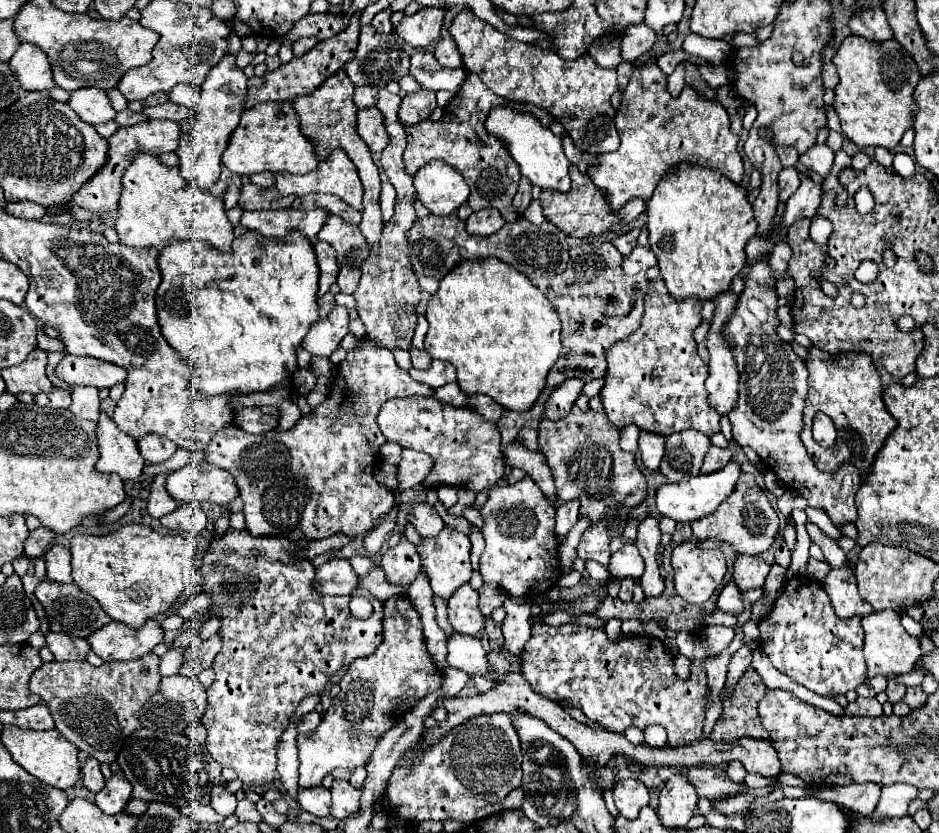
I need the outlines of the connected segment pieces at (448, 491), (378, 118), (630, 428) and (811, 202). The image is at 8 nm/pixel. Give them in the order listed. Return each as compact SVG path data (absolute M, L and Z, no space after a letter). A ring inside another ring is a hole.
M442 485L442 487L438 487L436 489L436 495L438 495L438 501L446 507L446 509L450 509L454 503L456 503L456 487L450 487L450 485Z
M378 107L360 109L356 129L372 153L382 151L390 141L386 127L384 127L384 115L382 115L382 111L378 111Z
M626 425L622 431L620 431L620 447L624 451L630 451L630 453L636 453L638 451L638 435L640 435L640 429L636 425Z
M802 175L802 185L796 189L796 193L786 201L786 211L782 215L784 225L792 225L798 219L804 217L814 217L818 207L820 207L820 197L822 189L814 181L810 181L806 175Z

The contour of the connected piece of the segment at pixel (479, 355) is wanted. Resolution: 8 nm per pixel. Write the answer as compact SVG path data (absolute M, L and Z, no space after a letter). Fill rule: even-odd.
M500 259L464 261L456 265L440 281L436 295L432 295L426 319L430 329L424 339L424 347L430 357L448 361L456 367L456 381L466 395L488 395L504 409L528 411L546 387L546 375L560 355L562 325L552 303L526 275L518 273L512 265L506 265Z

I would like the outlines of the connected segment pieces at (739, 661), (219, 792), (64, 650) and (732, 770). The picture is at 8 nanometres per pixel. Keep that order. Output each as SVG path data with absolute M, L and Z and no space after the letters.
M744 645L742 649L738 649L738 651L732 655L730 665L728 665L728 681L726 681L726 685L724 685L724 693L726 693L726 691L730 693L730 691L734 689L734 685L736 685L736 681L744 675L746 667L752 663L752 651L754 651L752 645Z
M216 785L216 787L212 789L212 801L210 801L210 805L212 805L212 809L214 809L216 813L228 817L228 815L232 815L232 813L236 811L236 803L238 803L238 801L236 801L236 795L230 793L230 791L226 789L226 785Z
M48 633L46 643L56 661L80 661L90 651L86 639L76 639L66 633Z
M732 761L732 763L726 767L726 773L728 773L728 777L730 777L734 783L744 783L744 775L746 775L746 771L744 771L742 763Z

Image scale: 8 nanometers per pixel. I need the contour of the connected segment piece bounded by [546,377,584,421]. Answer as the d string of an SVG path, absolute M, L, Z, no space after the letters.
M574 377L566 379L562 385L558 385L546 403L546 417L552 421L558 421L566 413L570 413L574 401L582 393L582 387L584 387L582 379L574 379Z

